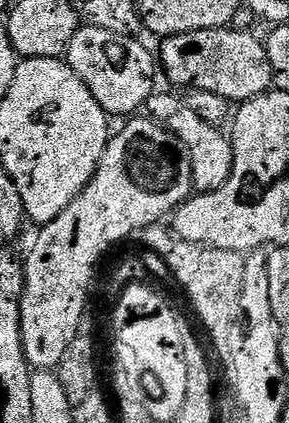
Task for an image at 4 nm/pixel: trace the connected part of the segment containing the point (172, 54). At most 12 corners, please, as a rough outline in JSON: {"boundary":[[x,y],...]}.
{"boundary":[[230,26],[166,36],[168,81],[221,101],[273,83],[264,40]]}

